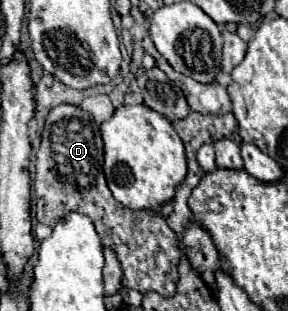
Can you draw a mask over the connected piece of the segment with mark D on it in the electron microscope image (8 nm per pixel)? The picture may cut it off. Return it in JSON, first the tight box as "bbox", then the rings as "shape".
{"bbox":[35,105,179,295],"shape":[[[57,105],[45,119],[41,135],[41,147],[37,151],[37,175],[35,189],[35,217],[37,221],[55,227],[63,215],[77,211],[87,215],[101,237],[105,247],[115,249],[123,267],[123,287],[137,289],[141,293],[159,291],[161,295],[173,295],[177,285],[179,243],[165,219],[157,211],[131,211],[113,199],[105,175],[103,175],[103,139],[97,121],[77,105]]]}

